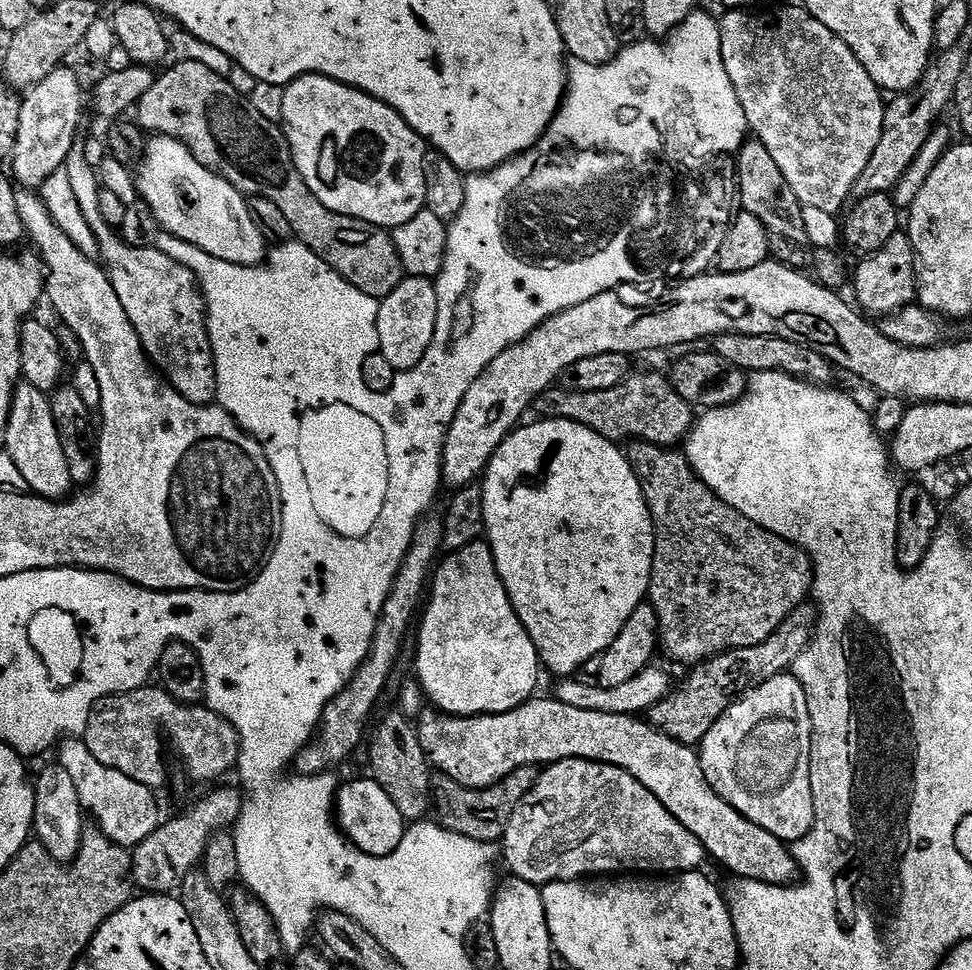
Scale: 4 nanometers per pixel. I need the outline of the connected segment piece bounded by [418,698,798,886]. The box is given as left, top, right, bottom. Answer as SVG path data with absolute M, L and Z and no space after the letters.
M533 698L514 710L495 712L489 716L450 716L447 712L428 710L420 724L418 720L418 735L420 745L428 755L429 765L439 775L448 776L467 788L489 788L500 784L502 778L514 774L514 770L519 768L547 766L563 760L593 760L618 766L618 770L626 770L626 774L642 782L642 786L646 786L646 790L650 790L650 794L654 794L654 798L658 798L658 802L662 802L662 806L666 806L666 810L670 810L670 814L674 814L674 818L678 818L678 822L682 822L682 826L686 826L686 830L698 838L698 842L702 842L705 853L711 859L713 856L726 871L733 872L733 877L781 886L787 886L797 879L798 865L792 857L791 847L770 834L770 830L754 826L754 822L738 814L730 802L714 794L714 786L710 786L710 782L706 782L706 774L702 774L699 751L662 734L639 715L623 716L598 710L578 710L578 706L566 706L566 702L555 698Z

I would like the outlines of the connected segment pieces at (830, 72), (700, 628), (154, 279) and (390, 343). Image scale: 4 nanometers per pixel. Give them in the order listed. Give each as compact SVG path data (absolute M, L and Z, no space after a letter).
M803 6L796 8L780 8L777 12L760 12L761 10L728 10L719 17L720 38L722 44L722 62L726 66L726 74L730 74L730 82L734 84L734 94L738 94L738 102L742 102L742 110L746 110L746 122L748 123L751 135L770 150L770 155L774 157L774 162L778 162L778 170L782 170L782 178L790 182L790 190L800 199L804 208L813 208L814 210L826 210L833 214L839 213L839 208L844 203L849 203L852 196L852 187L854 182L866 170L866 162L870 162L870 154L874 154L878 142L882 138L882 122L884 121L884 110L886 107L885 97L882 90L866 74L862 62L854 58L850 46L838 38L818 18L814 18Z
M632 442L627 445L626 455L638 482L642 486L642 494L646 498L652 521L656 527L656 549L654 550L652 577L648 583L646 600L652 605L656 615L658 644L662 652L665 652L670 659L677 660L680 664L688 664L687 666L695 666L706 660L711 660L713 656L721 656L723 652L730 652L734 648L758 646L758 642L766 642L766 638L770 638L770 634L774 634L774 630L778 630L778 626L782 626L784 619L799 604L805 603L809 599L814 573L812 559L799 546L754 522L750 522L750 518L746 518L746 514L742 514L738 510L734 510L734 506L722 502L722 498L718 498L718 494L714 494L714 490L710 490L710 486L706 486L706 482L702 482L698 478L698 474L690 466L687 455L683 451L676 451L680 450L675 447L659 448L657 444Z
M77 142L68 155L66 167L70 174L70 187L74 189L74 195L78 198L78 210L82 210L82 218L86 218L90 230L96 236L99 263L108 273L110 286L114 286L114 294L118 294L118 302L122 302L122 310L126 310L126 318L130 318L130 326L136 331L140 344L156 371L168 381L171 388L178 394L182 394L182 398L186 398L186 402L215 405L216 367L208 337L208 314L204 306L204 296L200 292L200 285L196 283L195 274L186 266L182 266L166 254L162 254L159 247L130 247L120 237L117 229L102 222L102 212L98 210L101 180L97 169L88 164L84 147L83 143Z
M408 276L401 280L385 300L379 301L377 314L379 355L394 366L396 372L405 372L418 362L430 350L430 342L434 338L434 330L438 322L438 294L435 283L426 276Z

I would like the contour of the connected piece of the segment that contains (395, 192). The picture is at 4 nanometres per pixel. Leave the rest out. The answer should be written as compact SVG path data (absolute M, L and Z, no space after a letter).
M300 76L285 87L284 93L286 99L282 101L280 124L292 152L292 161L322 206L385 230L402 226L410 222L414 214L425 211L426 142L404 121L398 110L362 90L325 76Z

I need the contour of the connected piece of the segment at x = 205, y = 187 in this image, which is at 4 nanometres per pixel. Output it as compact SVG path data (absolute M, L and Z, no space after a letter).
M152 136L147 141L144 155L135 165L134 177L139 199L148 204L154 218L167 235L178 238L182 242L190 242L190 246L198 246L198 250L222 262L247 268L254 268L265 263L266 241L250 219L248 201L244 193L230 186L230 182L226 182L206 166L202 166L180 140L169 136Z

